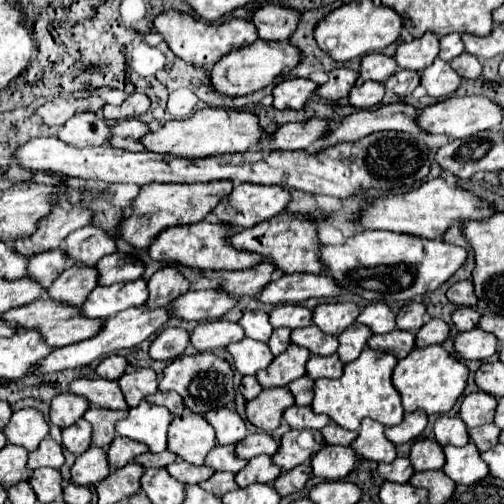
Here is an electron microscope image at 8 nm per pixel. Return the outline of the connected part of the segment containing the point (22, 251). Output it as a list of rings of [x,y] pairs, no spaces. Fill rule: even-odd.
[[[54,205],[50,217],[44,217],[38,223],[38,231],[26,239],[18,239],[14,243],[14,251],[24,257],[32,257],[50,249],[58,249],[60,243],[76,229],[88,225],[92,219],[92,211],[84,207],[64,209],[62,205]]]

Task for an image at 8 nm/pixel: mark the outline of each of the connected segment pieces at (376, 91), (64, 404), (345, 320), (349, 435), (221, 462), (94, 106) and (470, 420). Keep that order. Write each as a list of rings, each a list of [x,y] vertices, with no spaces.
[[[366,81],[350,91],[350,103],[356,109],[370,109],[370,107],[376,107],[382,103],[384,93],[386,93],[386,89],[382,83]]]
[[[62,393],[52,399],[50,405],[50,421],[58,425],[60,429],[74,425],[90,407],[86,397],[74,395],[74,393]]]
[[[352,301],[344,303],[320,303],[314,309],[314,325],[318,325],[328,335],[340,335],[344,329],[348,329],[356,317],[360,315],[360,307]]]
[[[336,423],[326,425],[322,429],[322,435],[324,435],[326,443],[330,443],[330,445],[350,445],[356,439],[356,433],[348,431],[348,429],[344,429],[344,427],[336,425]]]
[[[216,445],[208,457],[206,457],[206,465],[212,467],[214,471],[232,471],[238,473],[240,469],[246,467],[246,459],[240,459],[234,451],[234,445]]]
[[[58,97],[58,99],[52,99],[50,103],[42,105],[36,111],[36,115],[40,115],[46,125],[64,125],[76,113],[92,111],[92,113],[100,115],[104,105],[106,105],[106,101],[102,97],[86,97],[86,99],[62,99],[62,97]]]
[[[478,391],[478,393],[470,393],[464,397],[462,407],[460,407],[460,417],[466,423],[466,427],[478,427],[484,423],[492,423],[494,421],[494,413],[496,413],[496,397]]]

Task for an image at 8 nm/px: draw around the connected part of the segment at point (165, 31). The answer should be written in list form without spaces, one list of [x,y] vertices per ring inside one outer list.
[[[166,11],[166,13],[160,13],[156,19],[154,19],[154,29],[164,37],[164,41],[168,43],[168,47],[184,61],[188,63],[194,63],[198,67],[204,67],[204,69],[212,69],[216,61],[220,61],[224,55],[228,55],[230,51],[236,51],[240,47],[246,47],[246,45],[252,45],[256,39],[258,39],[258,33],[256,33],[256,27],[252,21],[246,21],[246,19],[230,19],[222,25],[208,25],[188,13],[182,13],[182,11]]]

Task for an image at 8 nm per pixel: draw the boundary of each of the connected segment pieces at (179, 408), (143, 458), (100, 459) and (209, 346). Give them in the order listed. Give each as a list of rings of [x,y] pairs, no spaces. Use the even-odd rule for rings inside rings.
[[[156,391],[152,393],[150,397],[146,397],[148,403],[154,403],[154,405],[164,405],[170,409],[170,413],[174,415],[182,415],[184,411],[184,403],[182,403],[182,397],[174,391],[168,391],[168,393],[162,393],[162,391]]]
[[[162,451],[162,453],[144,453],[144,455],[138,455],[136,457],[138,463],[150,463],[152,468],[165,468],[176,461],[176,455],[170,453],[170,451]]]
[[[90,447],[82,453],[72,467],[72,483],[78,485],[96,485],[110,475],[110,465],[106,451],[100,447]]]
[[[224,319],[200,323],[192,335],[190,341],[198,351],[212,351],[216,347],[228,347],[234,341],[244,339],[244,329],[238,323],[230,323]]]

